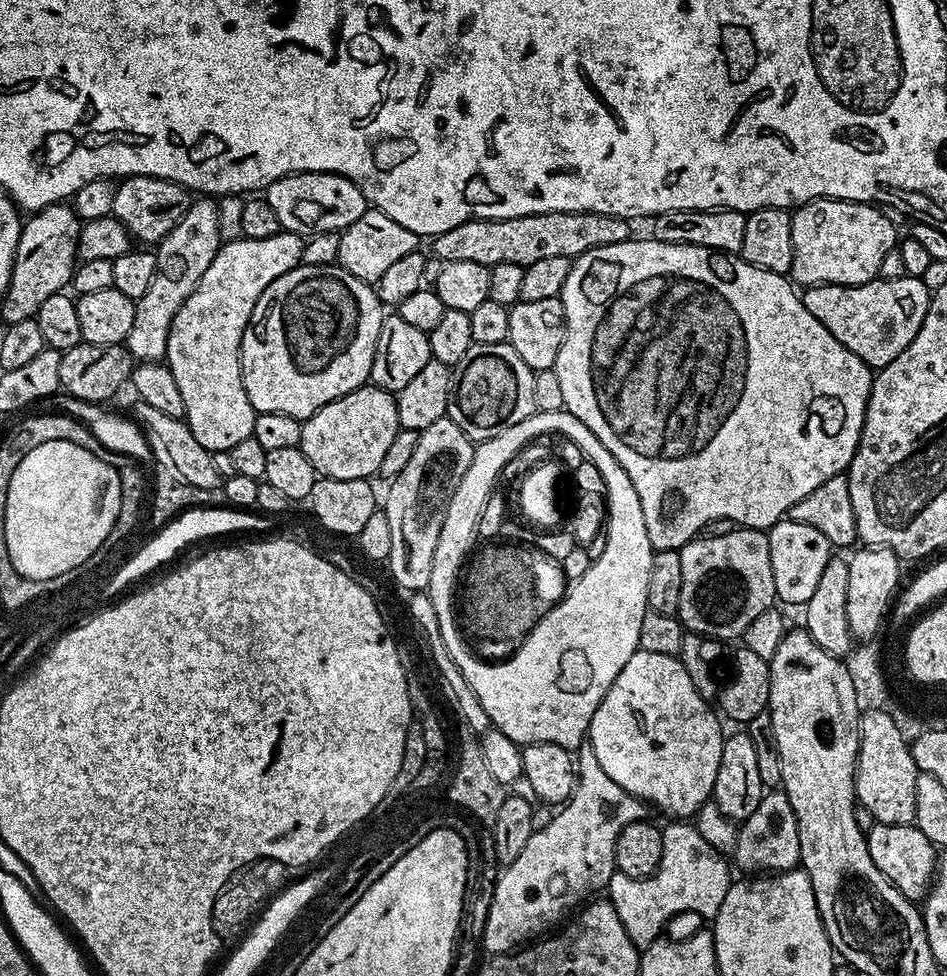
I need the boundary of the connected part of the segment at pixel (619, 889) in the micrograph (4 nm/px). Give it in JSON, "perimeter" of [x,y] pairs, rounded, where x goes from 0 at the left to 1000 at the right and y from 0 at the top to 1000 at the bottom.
{"perimeter":[[[705,842],[699,848],[699,883],[695,883],[695,891],[690,898],[682,900],[665,900],[661,895],[649,892],[642,901],[640,907],[641,921],[653,932],[653,941],[657,943],[657,949],[661,949],[661,957],[672,970],[679,973],[698,962],[701,950],[709,945],[713,939],[721,934],[736,934],[739,939],[754,941],[762,928],[762,920],[767,920],[769,910],[775,904],[775,898],[769,894],[769,885],[763,881],[761,874],[741,855],[731,842]]]}

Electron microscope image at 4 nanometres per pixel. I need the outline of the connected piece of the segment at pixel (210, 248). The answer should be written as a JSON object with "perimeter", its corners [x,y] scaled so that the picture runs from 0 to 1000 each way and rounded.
{"perimeter":[[[207,203],[200,208],[196,219],[164,251],[165,272],[163,285],[158,285],[158,293],[154,293],[154,301],[144,308],[141,318],[141,334],[137,334],[137,342],[133,349],[135,361],[144,371],[169,371],[177,364],[177,347],[184,330],[184,322],[196,309],[203,298],[209,293],[213,281],[218,281],[218,273],[226,268],[232,251],[230,236],[229,206],[224,203]]]}

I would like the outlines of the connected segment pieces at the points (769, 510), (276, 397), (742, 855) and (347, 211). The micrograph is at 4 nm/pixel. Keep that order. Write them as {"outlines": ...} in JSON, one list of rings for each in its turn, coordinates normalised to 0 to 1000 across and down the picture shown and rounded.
{"outlines":[[[[664,244],[661,248],[653,248],[648,252],[631,252],[627,256],[619,256],[614,262],[604,266],[602,281],[598,281],[598,289],[590,301],[596,315],[598,338],[596,339],[593,359],[589,359],[585,378],[589,383],[589,391],[593,394],[597,419],[602,424],[606,424],[606,428],[610,428],[610,432],[615,432],[615,436],[619,436],[619,441],[623,441],[623,445],[627,445],[627,449],[631,449],[631,453],[636,453],[636,457],[640,457],[640,461],[644,461],[644,465],[648,465],[648,469],[653,469],[653,477],[657,477],[657,482],[661,482],[661,486],[665,486],[665,494],[669,494],[669,502],[674,502],[674,514],[678,514],[678,531],[682,531],[682,547],[692,565],[721,561],[722,558],[736,552],[742,537],[750,535],[751,532],[771,531],[779,539],[810,543],[815,538],[820,537],[823,533],[831,530],[834,518],[838,518],[838,514],[847,514],[847,510],[860,506],[860,502],[864,502],[864,498],[868,498],[868,494],[894,485],[898,473],[906,461],[906,453],[910,445],[912,425],[917,415],[917,405],[921,399],[922,378],[912,373],[910,367],[906,367],[898,359],[893,359],[893,355],[889,355],[889,350],[885,350],[885,346],[881,346],[881,342],[876,338],[872,338],[868,334],[868,330],[864,330],[864,326],[860,326],[860,322],[855,322],[855,318],[851,318],[848,306],[843,302],[843,299],[839,299],[842,296],[834,290],[831,282],[823,283],[813,277],[792,273],[787,266],[781,265],[780,261],[756,258],[753,254],[742,254],[732,250],[704,250],[687,244],[672,245]]],[[[320,268],[289,285],[272,305],[253,351],[253,382],[270,423],[306,424],[318,432],[340,416],[390,392],[399,338],[408,323],[396,294],[367,282],[358,269],[327,273]]],[[[826,809],[808,810],[800,830],[792,834],[780,845],[775,874],[777,885],[786,895],[818,895],[835,893],[845,885],[845,864],[843,863],[843,842],[834,818]]],[[[307,176],[306,179],[294,182],[283,190],[281,204],[285,215],[294,219],[294,227],[299,237],[315,238],[322,244],[336,238],[360,239],[374,227],[378,227],[378,223],[382,223],[382,219],[391,213],[389,205],[377,189],[352,176]]]]}

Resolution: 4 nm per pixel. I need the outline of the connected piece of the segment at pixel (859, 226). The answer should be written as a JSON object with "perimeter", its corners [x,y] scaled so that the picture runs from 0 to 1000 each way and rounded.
{"perimeter":[[[863,203],[844,210],[836,217],[835,286],[845,293],[922,290],[928,284],[931,264],[948,250],[941,223],[928,216],[932,217],[902,205]]]}

